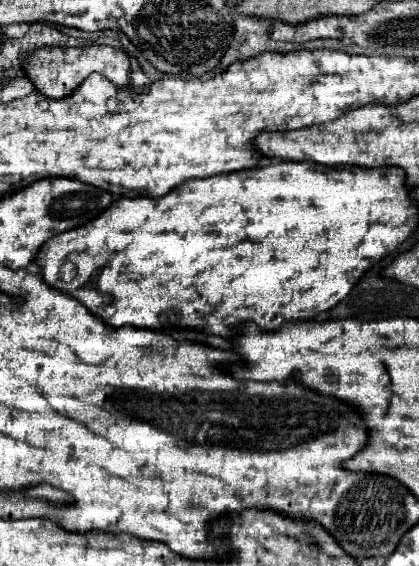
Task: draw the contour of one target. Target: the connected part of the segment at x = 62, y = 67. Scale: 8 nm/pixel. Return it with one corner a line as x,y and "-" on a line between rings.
88,45
88,47
42,47
30,53
20,53
22,57
22,71
32,81
34,89
42,95
52,99
62,99
70,95
90,73
100,73
108,81
116,83
118,87
128,85
130,65
128,57
122,49
114,49
110,45

